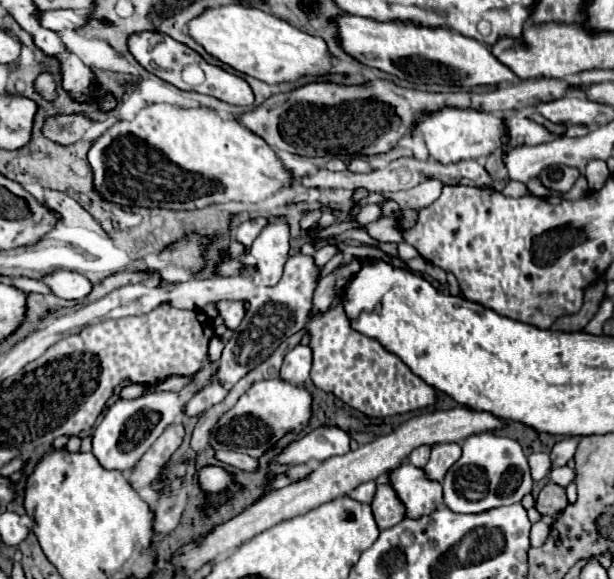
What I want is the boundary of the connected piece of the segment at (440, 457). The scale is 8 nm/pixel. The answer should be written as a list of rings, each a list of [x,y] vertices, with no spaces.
[[[456,442],[436,444],[436,446],[432,446],[432,456],[430,456],[430,462],[424,466],[424,470],[428,470],[430,478],[442,482],[442,478],[450,470],[450,466],[454,462],[458,462],[460,456],[462,456],[462,446]]]

